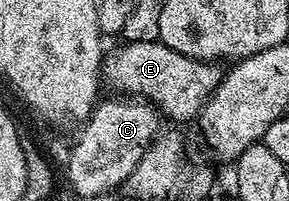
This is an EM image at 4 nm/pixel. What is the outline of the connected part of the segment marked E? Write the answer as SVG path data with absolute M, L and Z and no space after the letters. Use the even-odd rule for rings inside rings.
M162 41L124 42L102 58L102 82L120 96L135 96L155 107L166 119L188 122L199 115L208 103L208 97L218 88L222 77L221 67L214 62L200 62L182 56Z

